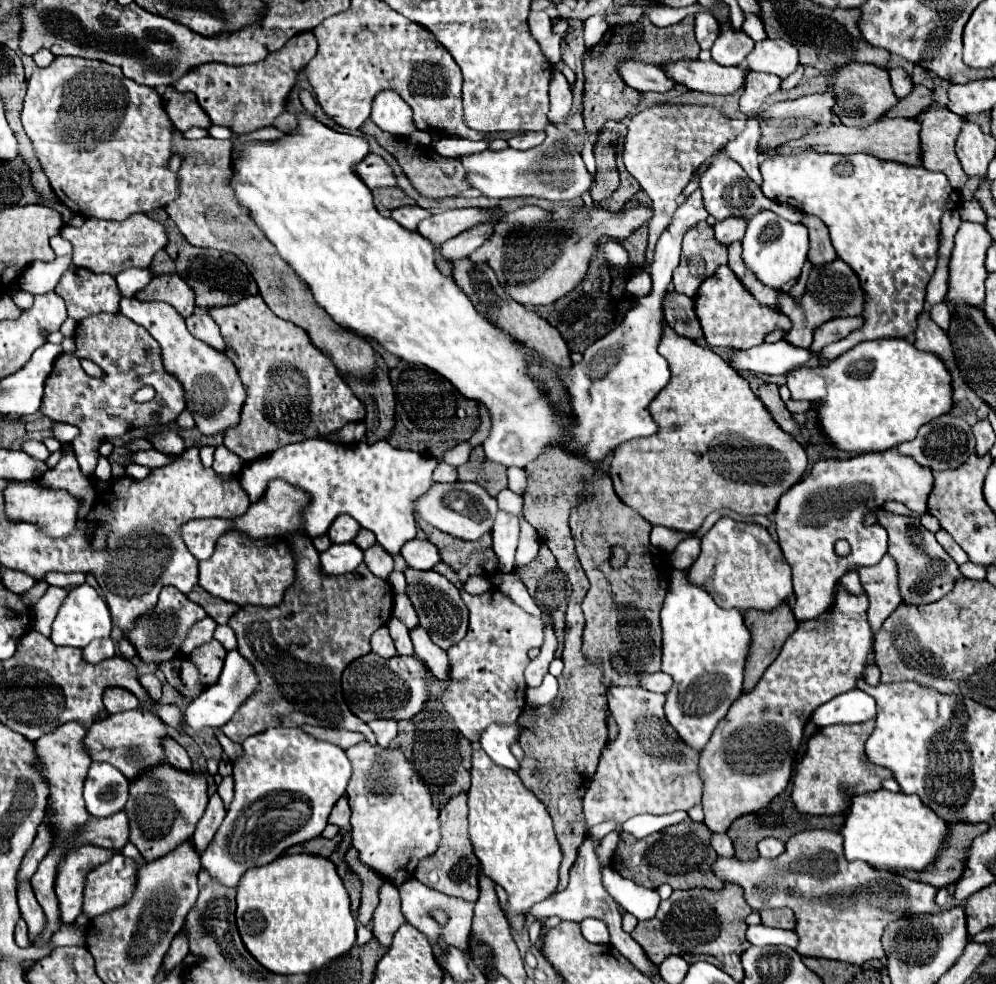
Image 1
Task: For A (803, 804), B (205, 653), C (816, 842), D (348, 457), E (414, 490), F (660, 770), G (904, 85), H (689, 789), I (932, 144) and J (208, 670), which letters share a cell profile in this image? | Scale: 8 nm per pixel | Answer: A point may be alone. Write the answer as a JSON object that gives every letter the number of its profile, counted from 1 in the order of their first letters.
{"A":1,"B":2,"C":3,"D":4,"E":4,"F":5,"G":6,"H":5,"I":7,"J":2}

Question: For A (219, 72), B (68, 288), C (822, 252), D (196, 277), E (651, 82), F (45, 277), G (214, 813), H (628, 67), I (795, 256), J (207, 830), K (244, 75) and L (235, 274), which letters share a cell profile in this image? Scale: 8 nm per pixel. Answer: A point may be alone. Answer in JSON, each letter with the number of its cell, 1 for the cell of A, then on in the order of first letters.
{"A":1,"B":2,"C":3,"D":4,"E":5,"F":6,"G":7,"H":5,"I":8,"J":7,"K":1,"L":4}

